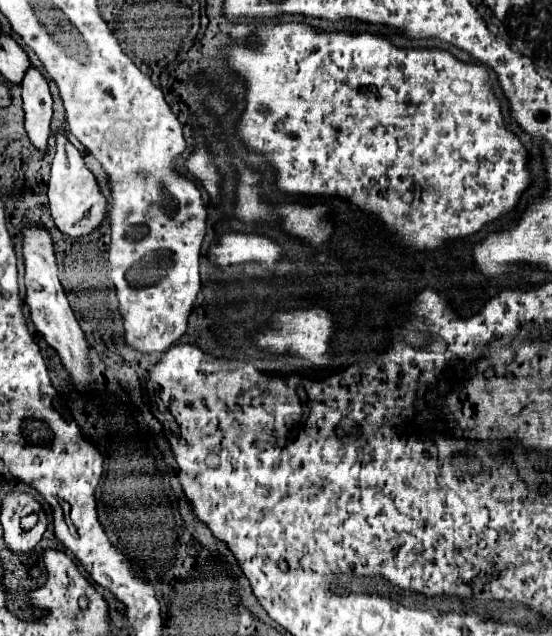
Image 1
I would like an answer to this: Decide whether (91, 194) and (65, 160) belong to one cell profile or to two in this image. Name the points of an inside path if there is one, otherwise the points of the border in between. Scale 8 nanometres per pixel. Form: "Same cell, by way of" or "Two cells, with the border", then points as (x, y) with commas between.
Same cell, by way of (71, 178)

